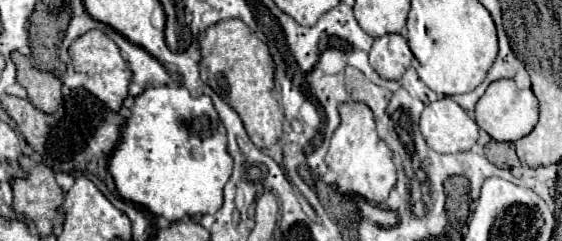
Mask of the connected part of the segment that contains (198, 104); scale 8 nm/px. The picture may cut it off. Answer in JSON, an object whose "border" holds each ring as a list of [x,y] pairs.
{"border":[[[147,86],[135,98],[131,116],[127,118],[121,140],[109,156],[107,168],[115,180],[117,192],[149,210],[153,216],[163,216],[169,222],[195,214],[213,214],[223,204],[223,186],[231,178],[233,158],[227,152],[227,132],[217,116],[209,96],[193,98],[183,86]]]}

